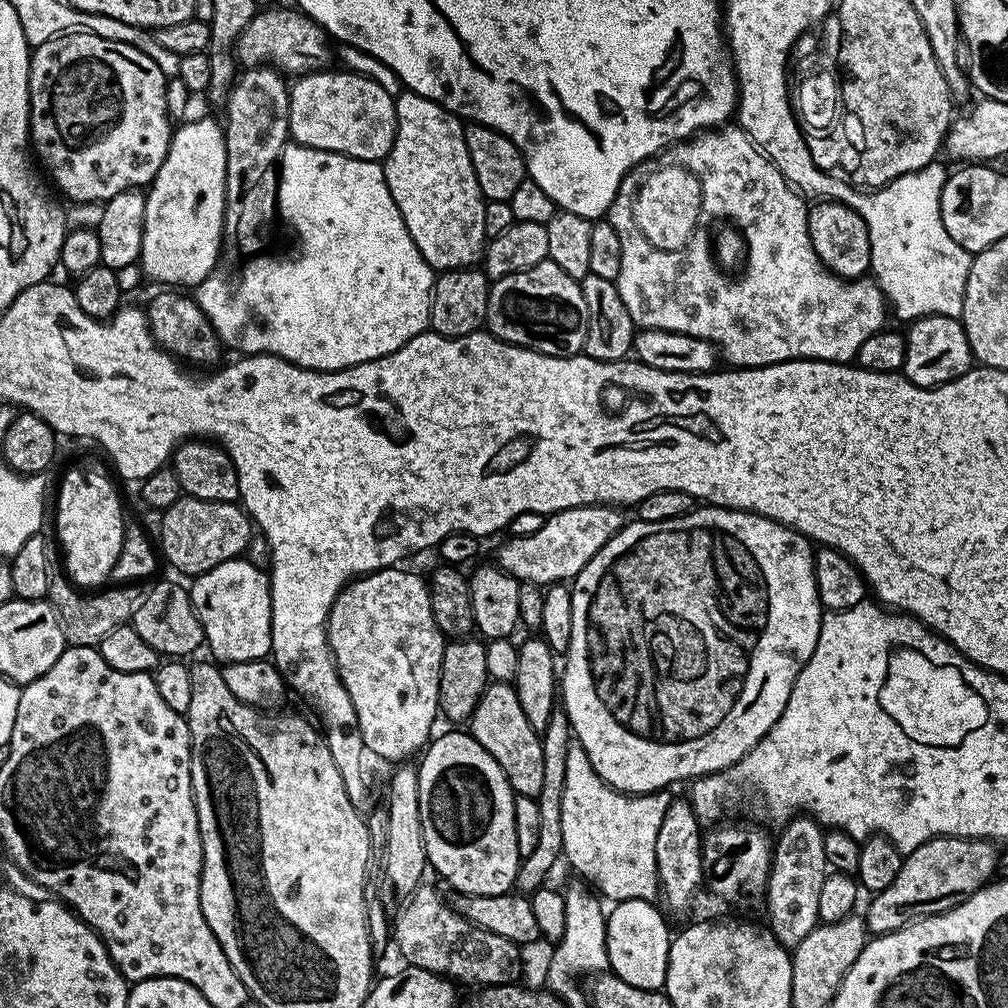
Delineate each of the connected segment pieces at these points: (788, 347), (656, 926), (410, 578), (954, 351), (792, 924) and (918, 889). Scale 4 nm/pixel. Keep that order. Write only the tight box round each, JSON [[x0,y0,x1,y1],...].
[[606,126,890,368],[605,900,673,992],[328,566,445,762],[902,316,974,388],[766,814,829,950],[866,836,1000,937]]

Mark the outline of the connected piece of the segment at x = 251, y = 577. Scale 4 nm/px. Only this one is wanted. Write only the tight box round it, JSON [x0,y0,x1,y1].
[190,558,272,664]

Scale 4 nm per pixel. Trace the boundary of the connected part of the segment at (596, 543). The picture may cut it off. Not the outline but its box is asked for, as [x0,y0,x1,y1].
[495,504,626,586]

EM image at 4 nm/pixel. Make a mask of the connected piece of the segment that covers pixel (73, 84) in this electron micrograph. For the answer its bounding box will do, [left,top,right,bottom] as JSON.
[28,32,174,204]

